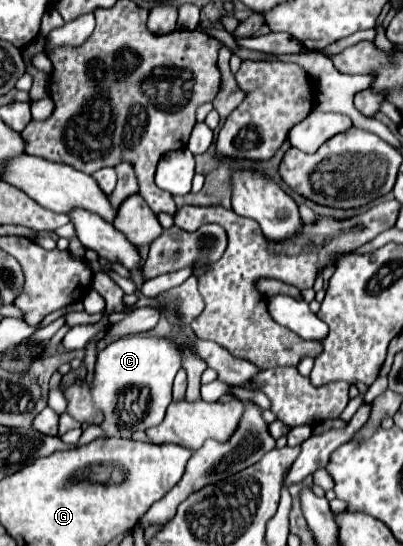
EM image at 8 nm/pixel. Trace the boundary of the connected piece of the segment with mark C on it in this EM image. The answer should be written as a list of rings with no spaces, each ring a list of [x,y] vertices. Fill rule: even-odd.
[[[126,335],[116,339],[102,351],[98,351],[90,393],[96,411],[104,415],[100,423],[104,433],[108,437],[116,437],[120,429],[120,437],[130,437],[130,433],[134,431],[146,431],[148,427],[158,425],[164,419],[166,407],[172,403],[172,381],[180,367],[182,367],[180,349],[162,337]],[[150,397],[152,397],[152,413],[150,413]]]

